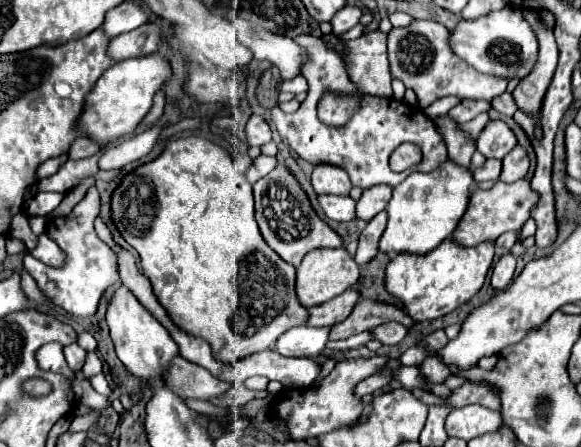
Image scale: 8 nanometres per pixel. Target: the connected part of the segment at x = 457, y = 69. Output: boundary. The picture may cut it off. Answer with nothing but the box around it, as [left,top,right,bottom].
[387,20,509,108]

